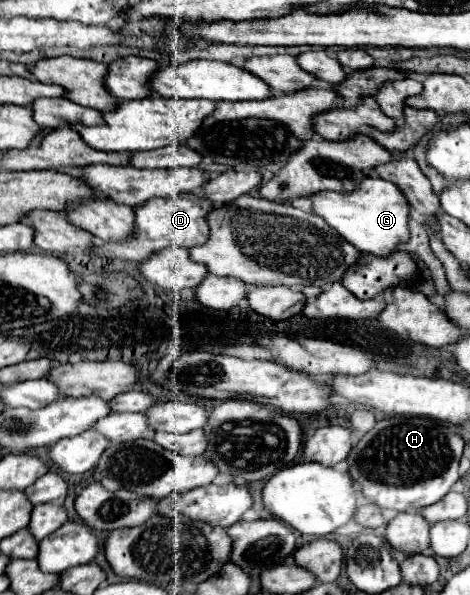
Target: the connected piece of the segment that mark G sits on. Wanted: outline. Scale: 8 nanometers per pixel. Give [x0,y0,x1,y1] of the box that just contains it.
[310,176,410,256]

